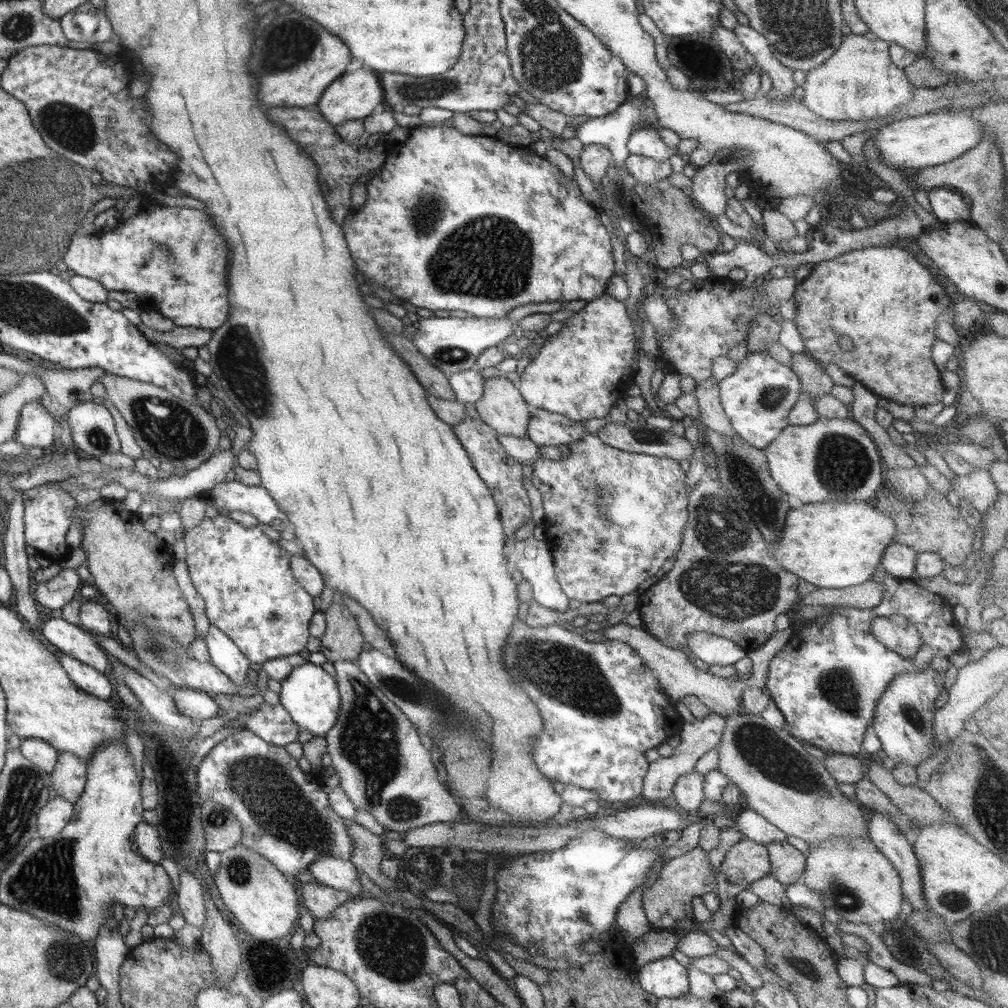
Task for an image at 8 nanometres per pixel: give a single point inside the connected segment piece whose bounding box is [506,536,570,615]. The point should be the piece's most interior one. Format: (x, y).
(533, 558)

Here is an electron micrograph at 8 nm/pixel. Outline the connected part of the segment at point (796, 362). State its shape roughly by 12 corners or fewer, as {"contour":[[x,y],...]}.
{"contour":[[792,353],[791,369],[805,395],[819,398],[835,387],[813,357]]}

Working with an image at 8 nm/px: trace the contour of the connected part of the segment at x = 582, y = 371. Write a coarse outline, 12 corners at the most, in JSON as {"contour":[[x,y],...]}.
{"contour":[[588,301],[518,388],[532,407],[608,419],[634,384],[624,303]]}

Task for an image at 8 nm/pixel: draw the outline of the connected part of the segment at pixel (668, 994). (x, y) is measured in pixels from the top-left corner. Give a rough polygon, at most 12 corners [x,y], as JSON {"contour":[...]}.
{"contour":[[674,957],[639,967],[637,979],[658,999],[689,992],[687,968]]}

